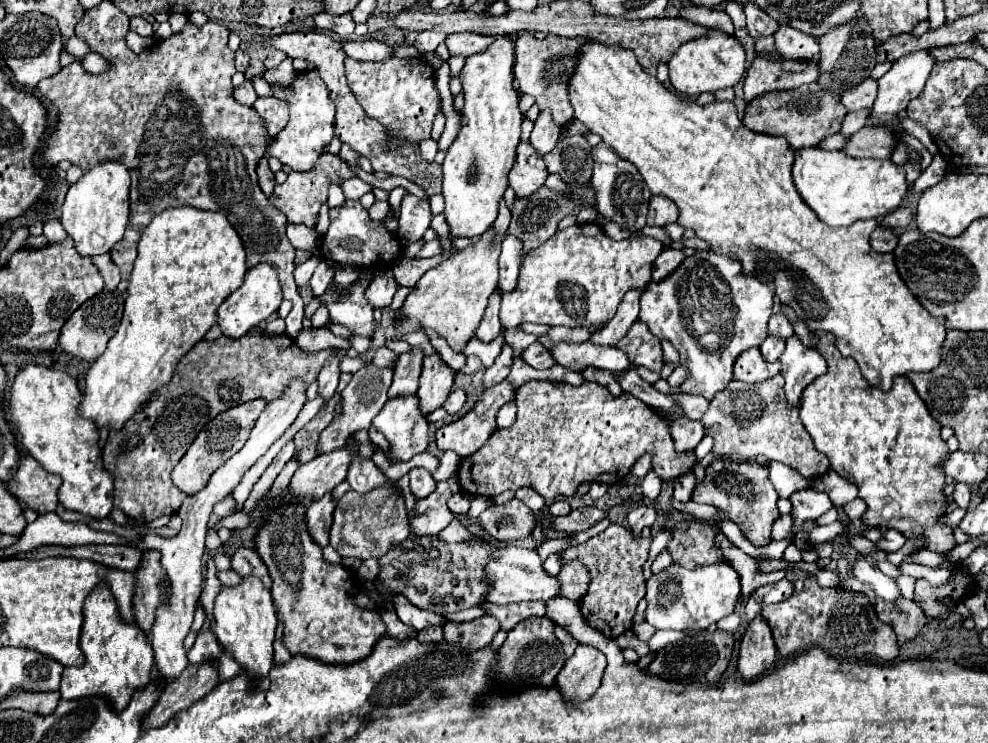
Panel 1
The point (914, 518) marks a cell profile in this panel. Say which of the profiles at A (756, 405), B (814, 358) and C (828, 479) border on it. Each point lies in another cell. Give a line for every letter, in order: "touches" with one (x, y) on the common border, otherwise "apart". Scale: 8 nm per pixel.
A: touches (811, 438)
B: touches (816, 377)
C: touches (846, 479)

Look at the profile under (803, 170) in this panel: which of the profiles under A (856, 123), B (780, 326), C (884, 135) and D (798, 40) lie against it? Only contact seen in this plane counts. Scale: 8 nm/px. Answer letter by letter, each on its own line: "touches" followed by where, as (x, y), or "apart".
A: apart
B: apart
C: touches (864, 158)
D: apart

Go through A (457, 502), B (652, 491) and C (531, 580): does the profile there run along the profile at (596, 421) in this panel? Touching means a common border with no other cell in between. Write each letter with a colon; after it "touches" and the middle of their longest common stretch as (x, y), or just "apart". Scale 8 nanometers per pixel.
A: touches (465, 494)
B: touches (657, 475)
C: apart

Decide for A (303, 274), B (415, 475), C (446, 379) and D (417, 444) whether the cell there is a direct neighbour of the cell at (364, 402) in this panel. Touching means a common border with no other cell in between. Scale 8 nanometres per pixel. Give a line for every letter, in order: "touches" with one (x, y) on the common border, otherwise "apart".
A: apart
B: apart
C: apart
D: touches (379, 411)

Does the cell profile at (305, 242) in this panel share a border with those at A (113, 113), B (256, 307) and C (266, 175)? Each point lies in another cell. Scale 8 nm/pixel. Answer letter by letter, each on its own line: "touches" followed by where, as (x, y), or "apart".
A: touches (288, 239)
B: apart
C: apart

